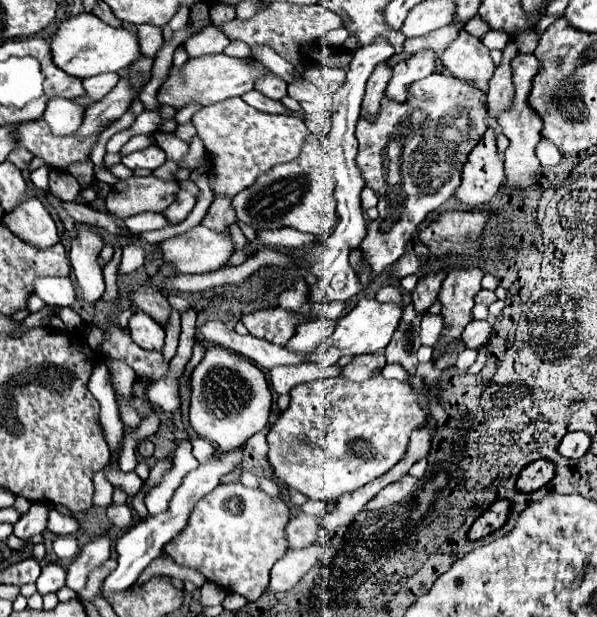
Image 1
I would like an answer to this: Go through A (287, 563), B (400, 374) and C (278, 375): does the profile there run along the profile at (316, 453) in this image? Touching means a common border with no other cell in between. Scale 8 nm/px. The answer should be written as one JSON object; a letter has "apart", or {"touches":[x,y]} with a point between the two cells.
{"A":"apart","B":{"touches":[393,379]},"C":{"touches":[313,381]}}

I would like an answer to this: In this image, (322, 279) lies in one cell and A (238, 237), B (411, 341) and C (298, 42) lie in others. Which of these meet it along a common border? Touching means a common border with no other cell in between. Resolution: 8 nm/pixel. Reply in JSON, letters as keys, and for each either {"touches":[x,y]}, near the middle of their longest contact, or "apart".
{"A":"apart","B":"apart","C":{"touches":[350,60]}}

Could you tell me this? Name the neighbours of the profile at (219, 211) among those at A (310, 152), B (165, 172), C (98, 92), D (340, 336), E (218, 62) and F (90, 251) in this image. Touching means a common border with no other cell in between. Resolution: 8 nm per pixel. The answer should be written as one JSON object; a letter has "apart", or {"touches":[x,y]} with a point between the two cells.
{"A":{"touches":[233,208]},"B":"apart","C":"apart","D":"apart","E":"apart","F":"apart"}

